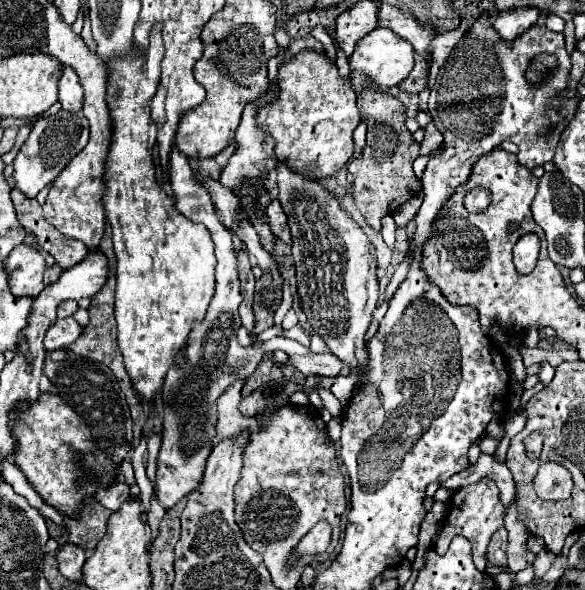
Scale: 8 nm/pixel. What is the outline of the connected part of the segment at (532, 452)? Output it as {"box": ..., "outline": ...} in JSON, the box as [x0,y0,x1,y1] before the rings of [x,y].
{"box":[524,433,544,459],"outline":[[[532,433],[528,436],[524,443],[526,447],[527,456],[530,459],[538,459],[543,447],[544,437],[539,433]]]}

